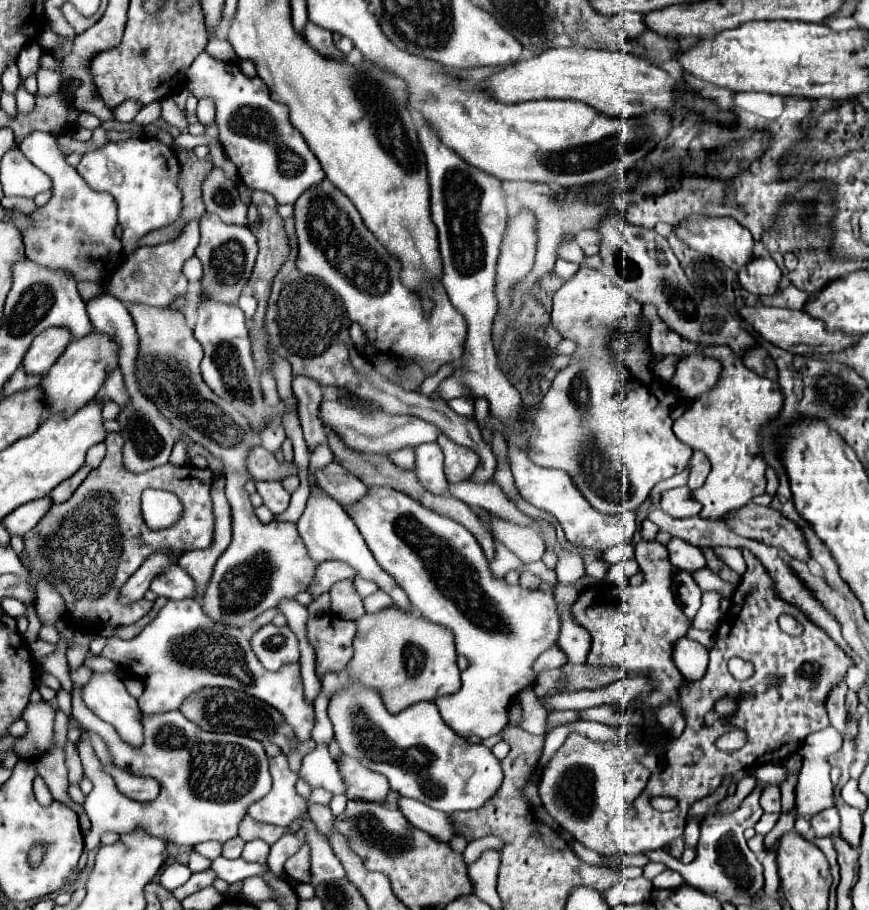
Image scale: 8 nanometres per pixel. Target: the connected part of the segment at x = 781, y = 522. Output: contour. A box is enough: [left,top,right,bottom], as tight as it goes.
[727,503,811,563]

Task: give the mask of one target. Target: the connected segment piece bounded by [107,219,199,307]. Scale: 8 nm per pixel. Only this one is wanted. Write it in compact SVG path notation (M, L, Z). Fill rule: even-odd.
M193 219L187 223L187 231L175 241L153 245L153 247L139 247L133 255L127 255L121 267L113 273L107 291L121 299L123 303L145 303L151 307L167 307L175 295L187 291L187 277L183 275L185 261L195 253L199 243L199 221Z

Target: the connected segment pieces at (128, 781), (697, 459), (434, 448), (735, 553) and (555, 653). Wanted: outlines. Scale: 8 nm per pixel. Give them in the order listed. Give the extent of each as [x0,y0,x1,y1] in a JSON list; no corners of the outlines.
[[105,765,161,801],[689,451,709,489],[415,443,449,495],[715,547,745,575],[535,645,567,673]]

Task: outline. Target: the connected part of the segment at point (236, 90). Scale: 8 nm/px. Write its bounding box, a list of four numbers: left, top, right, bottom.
[187,51,325,205]

